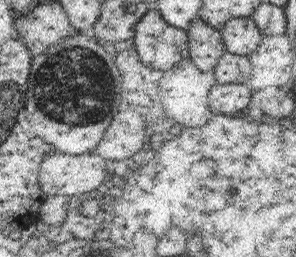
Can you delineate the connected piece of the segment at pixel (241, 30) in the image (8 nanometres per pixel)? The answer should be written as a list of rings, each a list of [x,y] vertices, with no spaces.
[[[249,17],[231,18],[220,31],[227,41],[226,52],[236,55],[254,52],[264,35]]]

